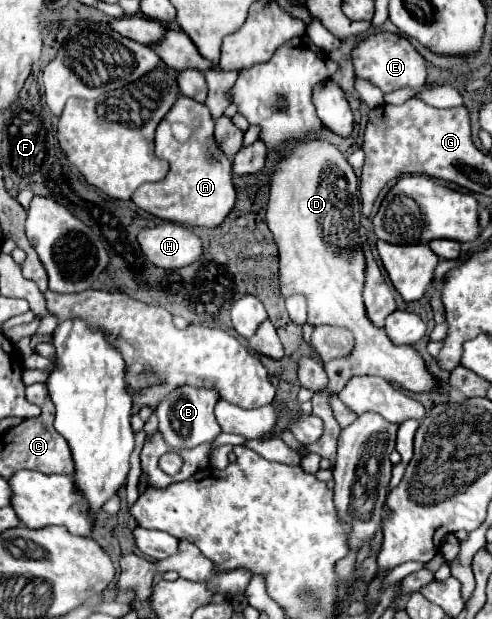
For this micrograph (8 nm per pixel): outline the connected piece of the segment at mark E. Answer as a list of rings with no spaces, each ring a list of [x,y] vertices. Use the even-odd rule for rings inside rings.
[[[393,32],[373,34],[355,46],[351,56],[355,64],[355,74],[373,82],[383,92],[391,92],[407,86],[413,90],[419,90],[427,82],[427,64],[405,36],[399,36]]]

